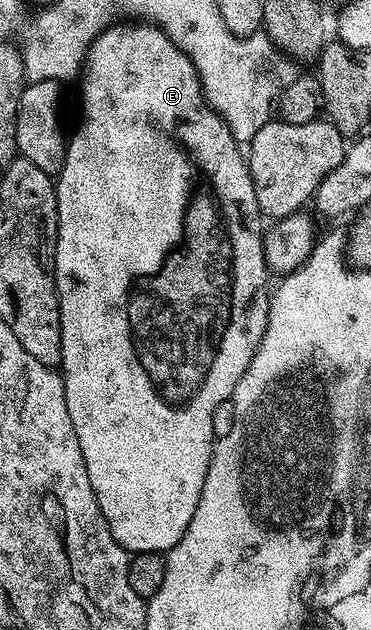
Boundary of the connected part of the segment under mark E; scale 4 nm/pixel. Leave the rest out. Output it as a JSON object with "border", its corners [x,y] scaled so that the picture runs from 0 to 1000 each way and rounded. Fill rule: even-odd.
{"border":[[[334,32],[294,41],[237,75],[213,130],[216,195],[181,221],[173,257],[146,283],[146,427],[167,521],[159,586],[178,616],[178,654],[189,654],[199,692],[210,692],[221,730],[232,730],[232,749],[243,749],[243,768],[259,783],[264,806],[275,806],[275,819],[286,819],[286,832],[307,857],[356,879],[450,876],[491,857],[512,832],[512,819],[523,819],[523,806],[534,806],[534,787],[544,787],[544,768],[555,768],[555,749],[566,743],[577,690],[585,687],[582,649],[623,633],[642,603],[652,603],[663,584],[674,584],[674,571],[717,527],[728,471],[728,430],[722,414],[712,411],[717,359],[709,359],[695,311],[685,311],[685,292],[650,227],[631,222],[598,184],[555,167],[523,102],[464,68],[447,51],[375,32]]]}

